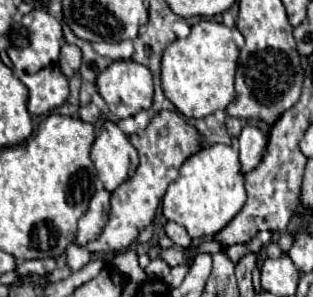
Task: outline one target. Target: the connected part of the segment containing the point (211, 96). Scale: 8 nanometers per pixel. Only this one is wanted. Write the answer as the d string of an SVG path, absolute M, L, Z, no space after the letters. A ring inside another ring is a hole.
M199 21L191 27L187 39L173 41L163 53L161 63L161 85L165 97L185 115L203 119L219 109L225 109L233 97L233 81L237 69L239 49L245 44L243 35L236 27L225 27L217 21Z

